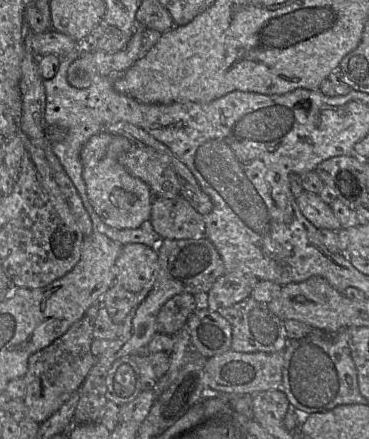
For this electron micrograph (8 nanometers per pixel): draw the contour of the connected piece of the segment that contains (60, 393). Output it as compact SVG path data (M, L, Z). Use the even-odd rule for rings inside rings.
M85 314L50 345L29 357L28 369L23 376L26 383L23 397L26 416L42 423L80 388L96 361L96 356L91 352L94 339L92 320Z

